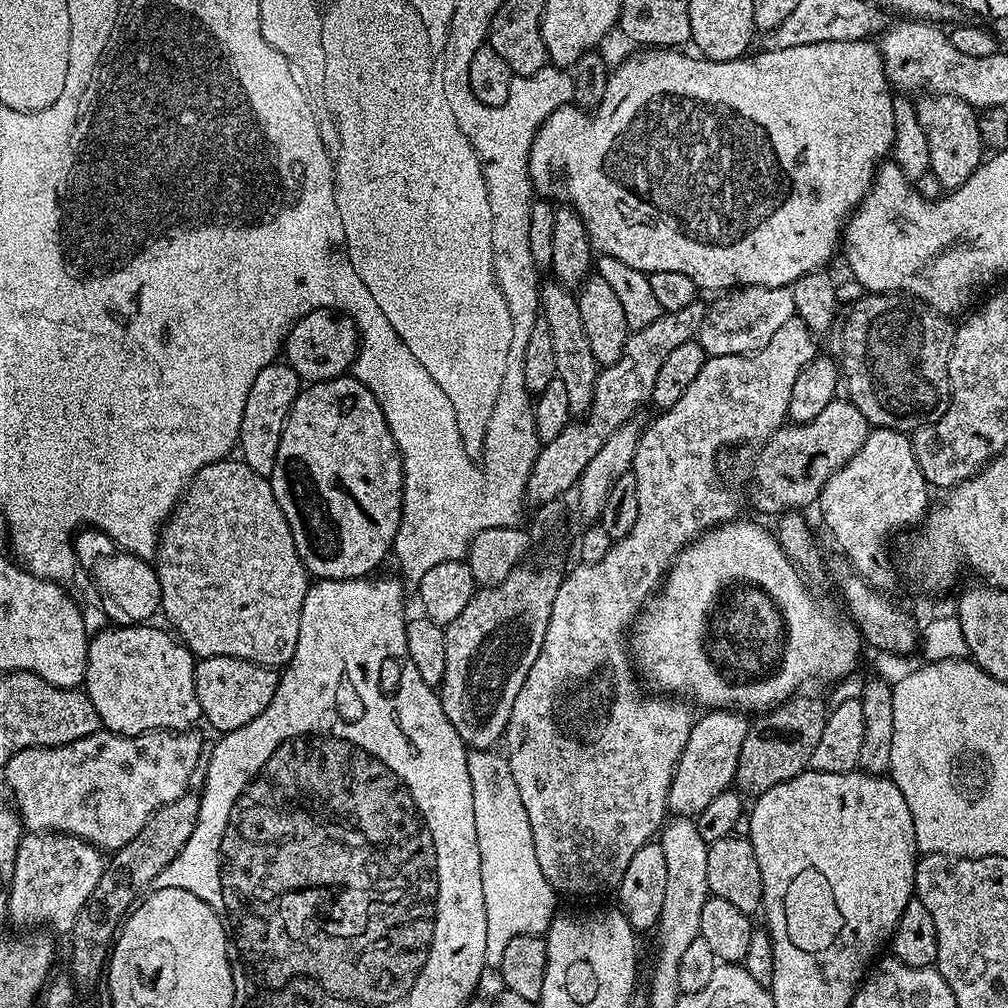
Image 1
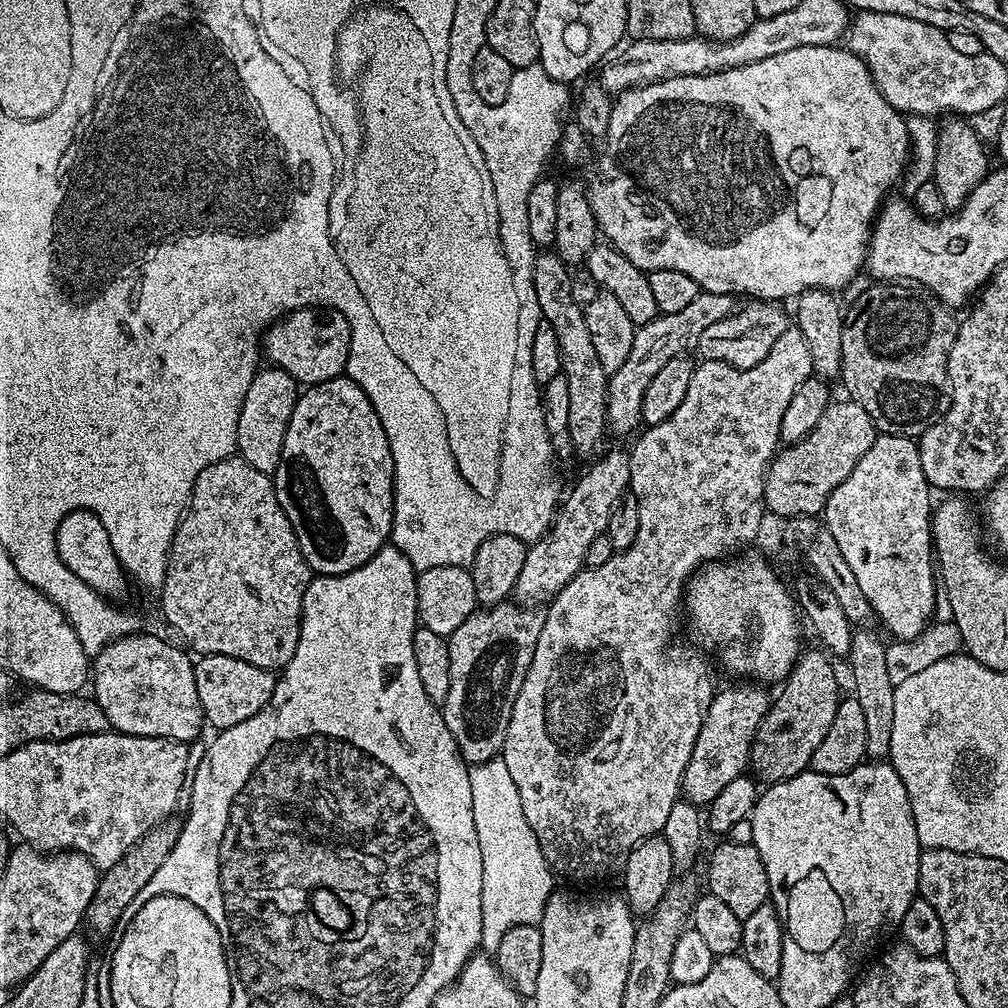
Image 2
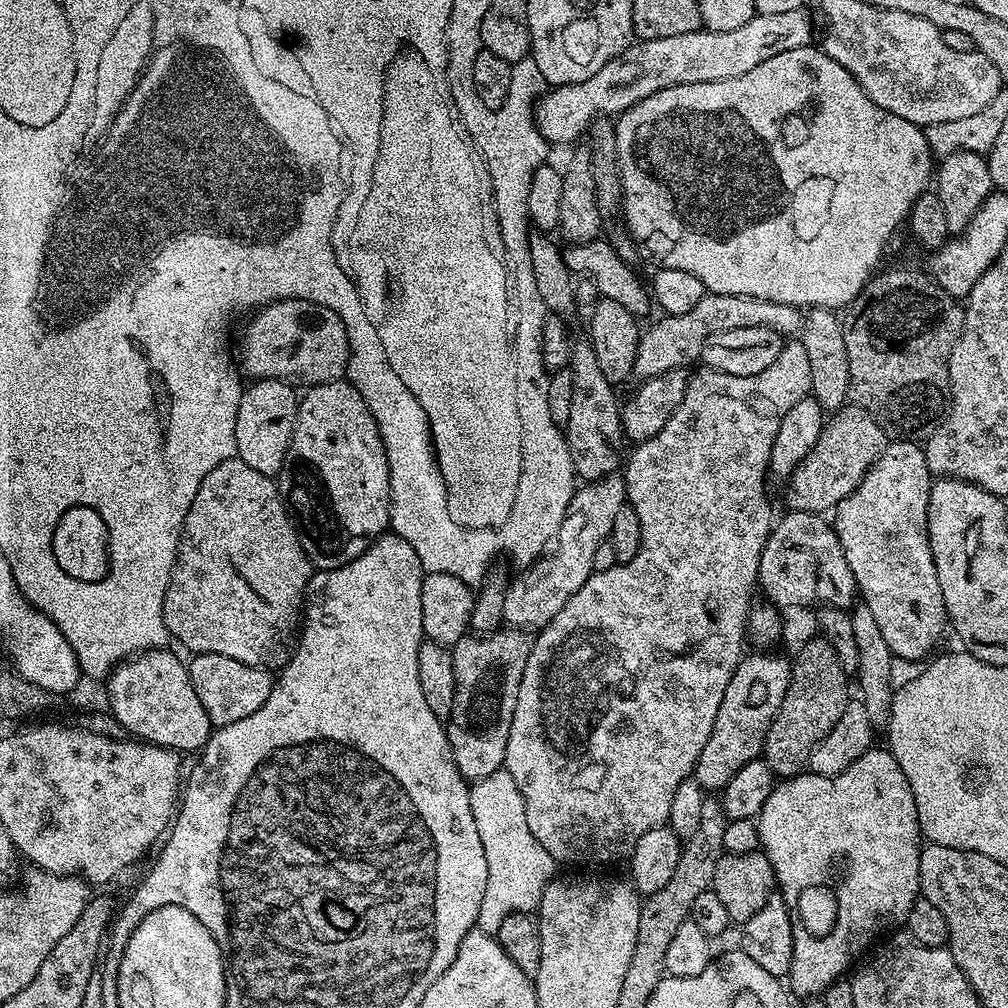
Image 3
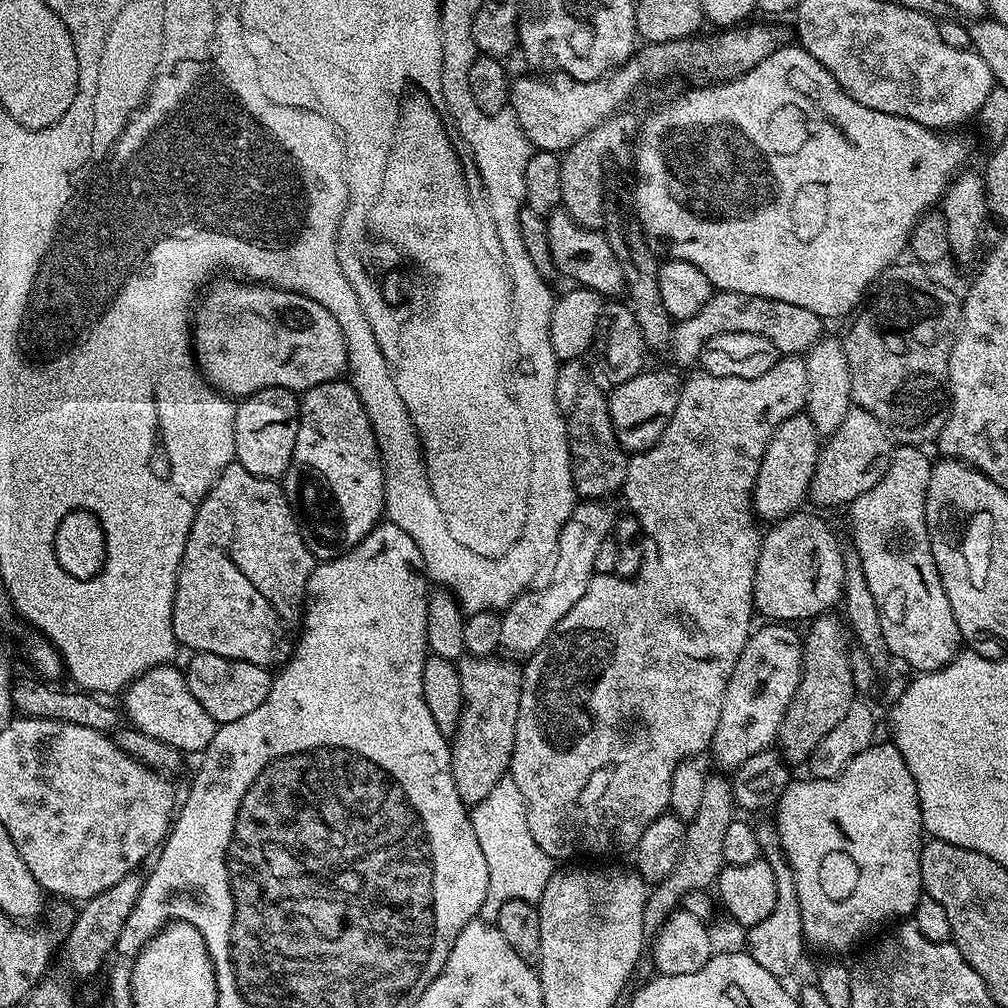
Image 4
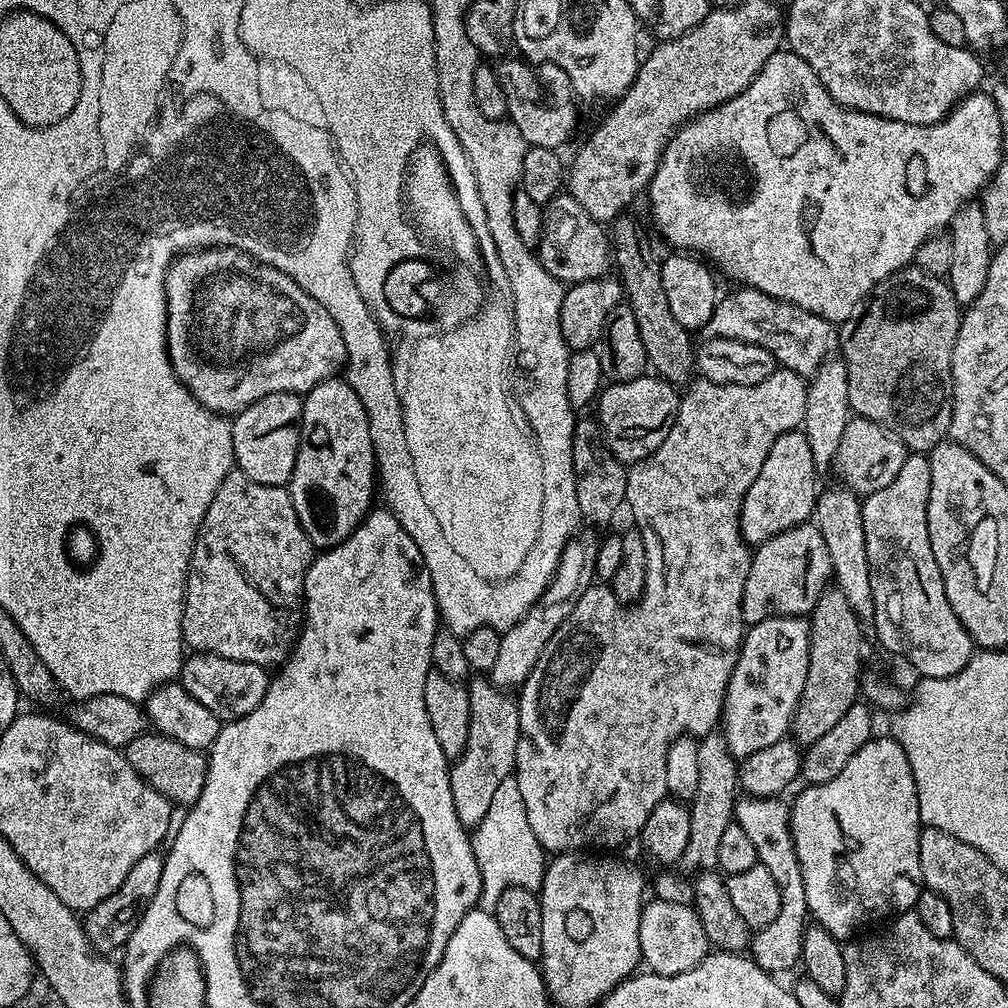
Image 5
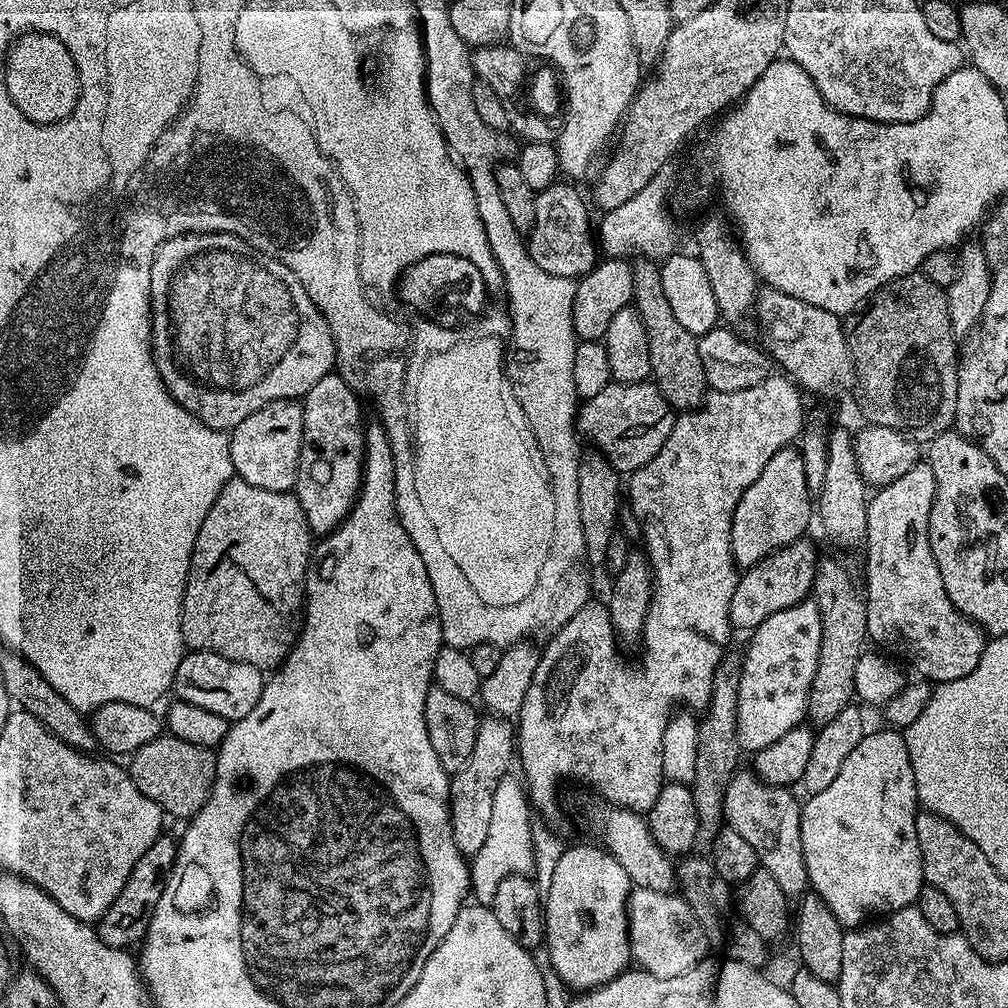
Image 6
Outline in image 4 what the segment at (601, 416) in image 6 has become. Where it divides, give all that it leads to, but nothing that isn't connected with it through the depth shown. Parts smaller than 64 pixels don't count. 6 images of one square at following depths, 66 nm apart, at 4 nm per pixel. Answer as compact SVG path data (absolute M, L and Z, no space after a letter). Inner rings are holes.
M671 367L645 370L630 378L630 382L615 385L607 393L610 406L610 418L614 422L614 434L625 452L635 454L653 448L662 438L662 430L670 422L674 410L678 406L682 376Z

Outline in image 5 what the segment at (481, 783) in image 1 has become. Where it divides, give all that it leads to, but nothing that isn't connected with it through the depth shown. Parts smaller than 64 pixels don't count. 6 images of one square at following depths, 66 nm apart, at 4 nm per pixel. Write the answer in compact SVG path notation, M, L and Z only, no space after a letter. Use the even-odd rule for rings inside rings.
M515 775L508 776L506 782L502 782L498 786L498 790L490 802L490 810L486 814L486 818L482 818L482 822L471 833L471 838L472 849L476 855L482 878L478 904L485 912L495 913L498 898L502 898L502 894L508 888L521 888L539 893L546 867L546 853L544 847L538 842L538 838L534 838L534 830L530 830L530 822L526 819L526 802L522 802L522 790L518 790Z

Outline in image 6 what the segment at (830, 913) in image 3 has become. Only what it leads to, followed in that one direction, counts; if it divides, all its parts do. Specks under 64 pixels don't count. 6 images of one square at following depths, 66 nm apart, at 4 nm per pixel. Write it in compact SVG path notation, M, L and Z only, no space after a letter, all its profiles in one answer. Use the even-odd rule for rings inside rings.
M887 730L888 732L869 731L854 746L854 751L846 758L846 763L842 765L842 770L838 773L838 778L834 778L834 783L826 786L826 790L818 790L811 793L803 801L800 810L800 829L802 830L802 854L806 858L806 874L811 891L822 898L830 906L834 918L844 925L845 929L851 930L861 927L869 918L877 914L887 914L897 912L903 908L911 908L920 897L920 892L924 889L926 883L924 878L924 867L922 866L922 854L918 846L916 837L916 813L918 811L918 801L916 798L916 783L914 782L914 770L910 766L910 754L906 750L906 742L903 735L896 730Z

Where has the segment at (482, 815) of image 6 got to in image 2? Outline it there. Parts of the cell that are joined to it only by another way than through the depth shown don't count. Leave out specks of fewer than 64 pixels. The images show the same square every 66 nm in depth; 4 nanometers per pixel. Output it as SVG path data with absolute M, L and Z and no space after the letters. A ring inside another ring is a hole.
M505 602L475 610L447 637L450 694L446 694L442 711L465 764L481 764L503 753L510 710L518 690L522 690L526 670L530 670L530 658L534 658L534 646L538 646L543 625L543 611Z

